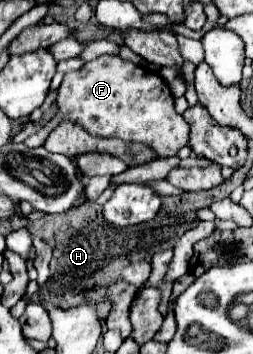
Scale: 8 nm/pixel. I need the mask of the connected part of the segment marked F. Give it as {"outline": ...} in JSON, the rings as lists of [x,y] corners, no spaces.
{"outline":[[[98,56],[86,62],[82,70],[66,74],[56,102],[62,114],[78,122],[86,132],[148,144],[162,158],[174,156],[188,142],[190,126],[174,110],[174,96],[168,84],[158,74],[120,56]]]}

